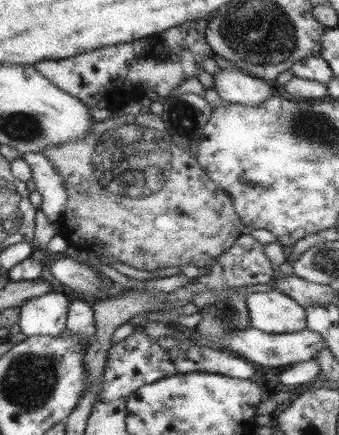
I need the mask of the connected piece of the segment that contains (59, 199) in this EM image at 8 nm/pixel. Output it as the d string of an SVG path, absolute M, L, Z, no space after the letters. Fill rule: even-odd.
M25 152L19 156L30 167L35 191L41 196L39 211L50 223L58 220L64 212L67 201L63 178L42 152Z

